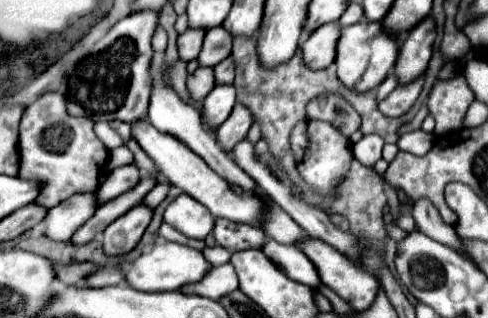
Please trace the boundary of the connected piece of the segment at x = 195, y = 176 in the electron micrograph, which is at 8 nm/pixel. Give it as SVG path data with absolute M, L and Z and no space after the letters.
M143 118L143 122L135 122L135 126L131 126L131 132L133 132L133 138L137 140L137 144L143 148L143 152L155 162L157 170L163 176L167 176L167 180L173 186L177 186L181 192L189 194L191 198L201 202L205 208L209 208L209 212L215 218L227 218L233 222L253 224L265 212L259 198L255 198L253 194L247 194L247 196L233 194L229 184L223 178L219 178L193 150L187 150L187 146L183 146L183 142L179 142L179 138L171 138L171 134L163 134L161 130L155 130L147 122L147 118Z

